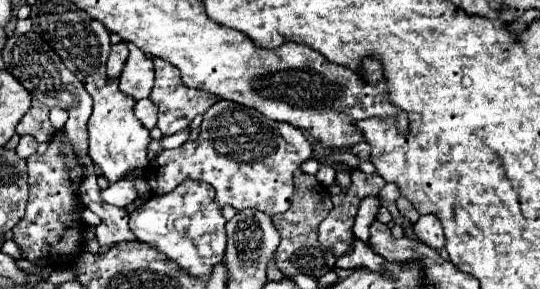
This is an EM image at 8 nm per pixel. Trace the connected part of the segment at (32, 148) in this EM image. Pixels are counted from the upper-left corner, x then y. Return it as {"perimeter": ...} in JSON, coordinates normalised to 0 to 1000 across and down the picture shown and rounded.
{"perimeter":[[[43,467],[35,502],[31,502],[31,536],[50,550],[50,543],[57,543],[69,522],[69,502],[72,495],[69,495],[69,481],[61,481],[61,467]]]}

